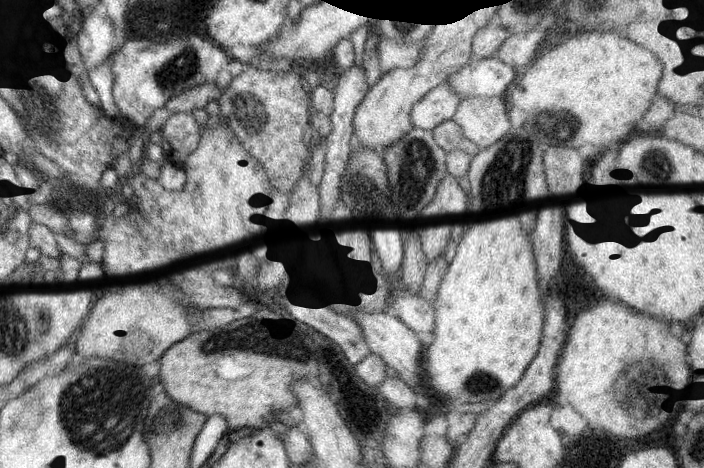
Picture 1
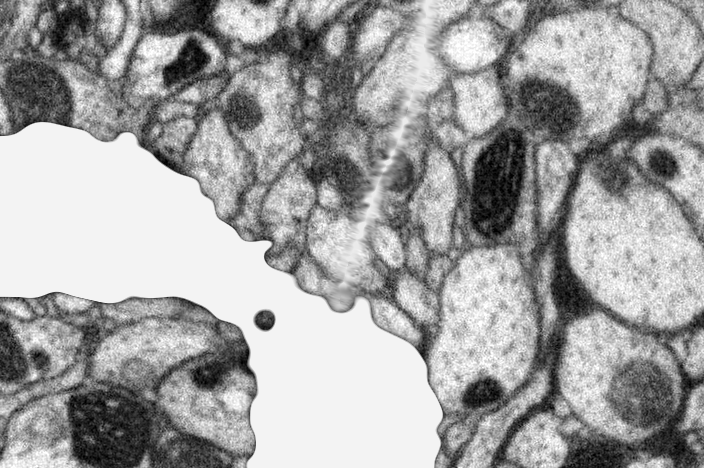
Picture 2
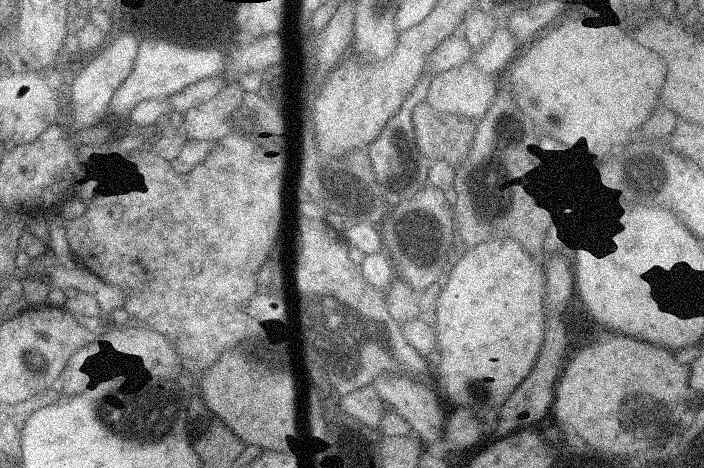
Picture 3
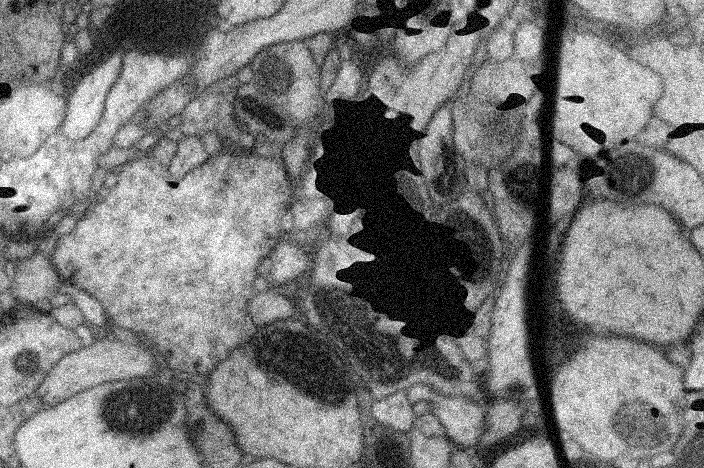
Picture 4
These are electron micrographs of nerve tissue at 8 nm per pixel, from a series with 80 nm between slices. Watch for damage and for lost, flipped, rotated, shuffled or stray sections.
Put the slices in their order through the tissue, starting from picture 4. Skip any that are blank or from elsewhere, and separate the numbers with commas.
4, 3, 1, 2

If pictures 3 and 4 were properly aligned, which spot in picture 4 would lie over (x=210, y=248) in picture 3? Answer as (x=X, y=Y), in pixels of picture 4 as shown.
(x=201, y=248)

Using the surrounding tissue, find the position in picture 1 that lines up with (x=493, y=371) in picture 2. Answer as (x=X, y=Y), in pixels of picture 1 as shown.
(x=485, y=366)

